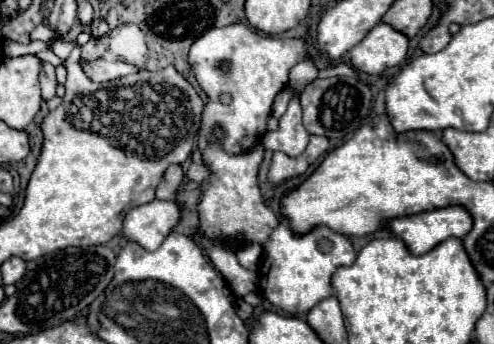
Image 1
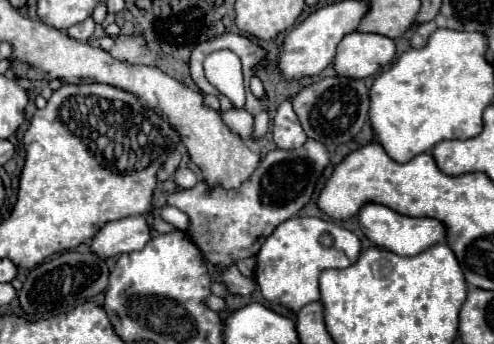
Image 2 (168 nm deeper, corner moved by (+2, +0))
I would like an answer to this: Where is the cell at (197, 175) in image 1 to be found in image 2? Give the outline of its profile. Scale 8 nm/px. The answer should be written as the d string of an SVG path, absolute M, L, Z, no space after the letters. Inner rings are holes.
M179 167L175 173L175 183L179 189L191 189L197 183L197 175L189 167Z

